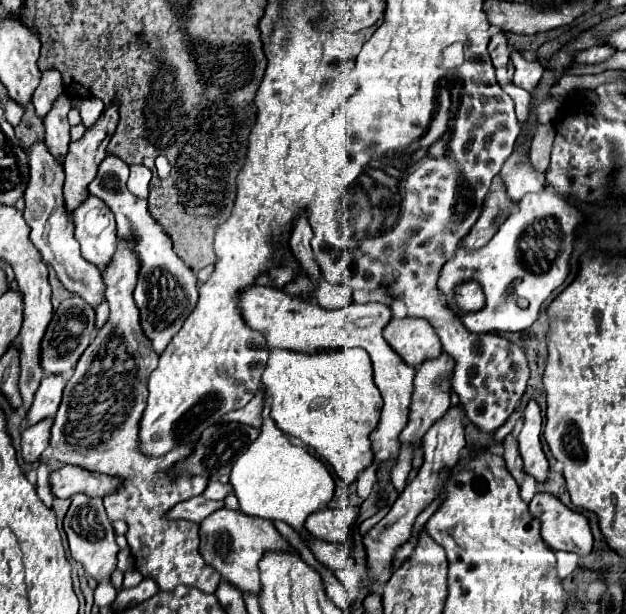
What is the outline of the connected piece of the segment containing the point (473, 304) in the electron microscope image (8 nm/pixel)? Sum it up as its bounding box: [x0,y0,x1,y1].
[445,281,485,319]

